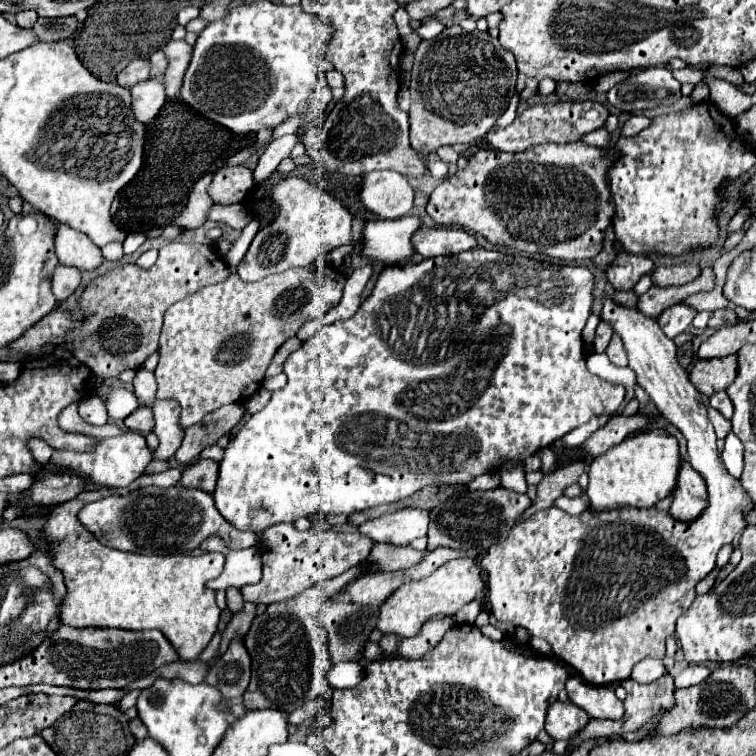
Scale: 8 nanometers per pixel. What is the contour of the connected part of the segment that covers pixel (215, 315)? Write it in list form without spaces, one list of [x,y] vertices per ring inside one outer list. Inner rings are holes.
[[[317,266],[291,268],[285,272],[269,274],[267,278],[261,278],[257,282],[243,282],[237,276],[237,272],[231,272],[227,280],[213,286],[205,286],[193,296],[173,304],[165,312],[163,332],[159,340],[161,358],[155,368],[157,386],[159,386],[157,396],[163,400],[173,398],[181,404],[179,426],[183,430],[197,424],[209,412],[225,404],[247,400],[251,394],[255,394],[261,388],[265,370],[271,364],[277,348],[287,338],[293,338],[305,322],[321,318],[327,310],[337,306],[343,296],[343,284],[345,278],[341,274],[327,276]]]

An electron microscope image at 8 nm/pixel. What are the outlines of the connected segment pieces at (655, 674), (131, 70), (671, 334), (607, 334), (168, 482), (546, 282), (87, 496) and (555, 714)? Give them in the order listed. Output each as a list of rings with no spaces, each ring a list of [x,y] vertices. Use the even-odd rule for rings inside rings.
[[[645,658],[645,660],[641,660],[639,664],[635,664],[631,678],[637,680],[637,682],[641,682],[641,684],[649,684],[649,682],[659,680],[663,674],[665,674],[665,664],[663,664],[663,660]]]
[[[137,58],[137,60],[129,62],[127,68],[123,68],[123,70],[119,72],[117,82],[119,82],[121,86],[125,86],[125,88],[131,88],[133,84],[145,80],[147,76],[149,76],[149,60]]]
[[[681,302],[677,306],[669,306],[667,310],[663,310],[663,314],[659,316],[657,322],[659,322],[659,326],[667,338],[675,338],[677,334],[681,334],[689,328],[695,314],[697,314],[697,310],[693,310]]]
[[[599,324],[597,326],[597,334],[595,334],[595,340],[593,340],[595,352],[603,352],[607,348],[607,344],[611,340],[611,334],[613,334],[611,326],[605,326],[605,324]]]
[[[169,468],[161,474],[151,474],[151,476],[141,476],[141,488],[145,486],[157,486],[157,488],[171,488],[175,484],[179,484],[181,480],[181,472],[177,468]]]
[[[485,248],[467,250],[465,254],[453,256],[423,258],[421,262],[407,266],[383,268],[371,296],[361,304],[353,318],[323,326],[313,338],[305,342],[301,340],[301,348],[285,360],[285,374],[289,378],[287,386],[273,392],[269,404],[263,410],[251,414],[243,428],[227,444],[225,456],[219,464],[217,488],[213,492],[221,516],[239,530],[261,534],[267,526],[279,522],[295,522],[297,518],[315,512],[353,514],[379,504],[397,502],[429,484],[469,484],[489,466],[499,466],[503,462],[523,462],[539,448],[553,444],[569,430],[589,422],[593,416],[613,416],[625,400],[625,386],[609,384],[591,374],[585,366],[583,354],[581,330],[593,306],[593,278],[593,272],[585,266],[557,266],[525,256],[507,256]],[[391,422],[401,422],[409,430],[419,426],[431,432],[431,458],[417,458],[417,448],[403,444],[403,438],[399,442],[397,436],[391,436]]]
[[[99,488],[99,490],[91,490],[91,492],[85,490],[85,492],[81,492],[77,498],[69,500],[69,502],[65,502],[65,504],[55,506],[55,508],[53,508],[53,514],[51,514],[51,518],[49,518],[49,522],[45,524],[45,534],[47,534],[47,538],[49,538],[49,540],[53,542],[53,546],[55,546],[55,548],[53,548],[53,562],[55,562],[55,566],[63,572],[65,584],[67,584],[67,598],[65,598],[65,602],[63,602],[63,606],[61,606],[61,622],[67,624],[67,626],[73,626],[73,628],[87,628],[87,626],[91,626],[91,628],[121,628],[121,630],[151,630],[151,628],[157,628],[159,632],[163,632],[163,636],[165,636],[165,638],[171,642],[171,646],[177,650],[179,658],[183,658],[183,660],[197,660],[197,656],[207,648],[211,636],[217,632],[217,624],[219,624],[219,614],[221,614],[221,610],[219,610],[217,604],[215,604],[215,592],[209,590],[209,588],[205,586],[205,582],[209,582],[211,578],[217,578],[217,576],[223,572],[223,566],[225,566],[223,554],[219,554],[219,552],[207,552],[207,554],[203,554],[203,556],[141,556],[141,554],[121,552],[121,550],[103,546],[89,530],[85,530],[85,526],[79,522],[77,514],[79,514],[81,506],[87,504],[87,500],[95,500],[93,496],[107,496],[109,492],[113,492],[113,490],[109,490],[109,488]]]
[[[561,698],[553,702],[547,710],[547,722],[545,722],[545,732],[553,740],[565,740],[569,742],[577,730],[581,730],[587,724],[589,716],[585,710],[575,706],[573,702]]]

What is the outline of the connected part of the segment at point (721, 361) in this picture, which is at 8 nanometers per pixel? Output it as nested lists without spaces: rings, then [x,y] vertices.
[[[737,354],[725,358],[711,358],[711,360],[697,360],[691,370],[693,386],[703,394],[711,396],[713,392],[721,392],[733,384],[737,378]]]

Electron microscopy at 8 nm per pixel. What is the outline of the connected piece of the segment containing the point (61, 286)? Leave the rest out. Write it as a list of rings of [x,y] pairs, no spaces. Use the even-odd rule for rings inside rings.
[[[57,264],[55,266],[55,272],[53,272],[53,282],[51,282],[51,288],[53,288],[53,294],[55,298],[61,302],[61,300],[67,300],[77,288],[81,286],[81,272],[79,268],[75,266],[67,266],[67,264]]]

